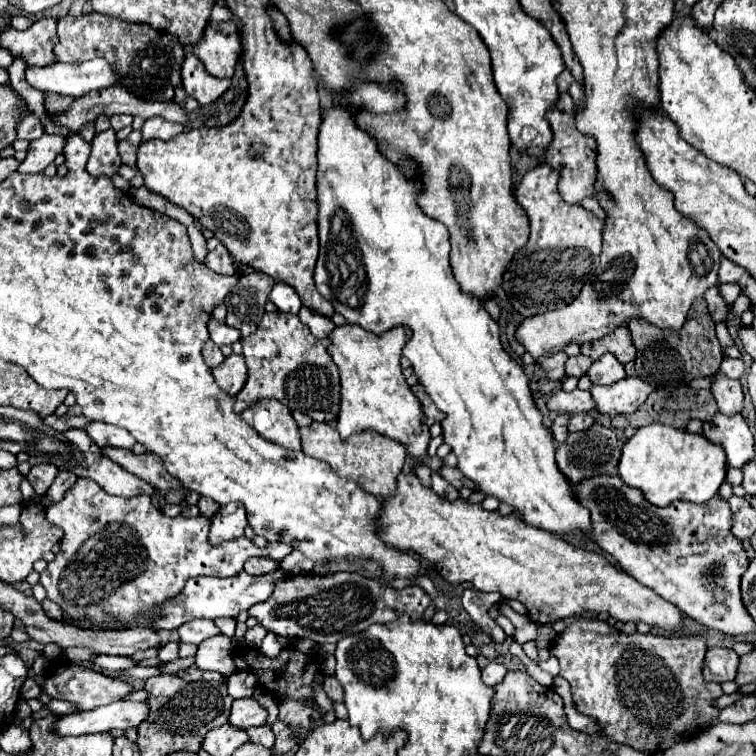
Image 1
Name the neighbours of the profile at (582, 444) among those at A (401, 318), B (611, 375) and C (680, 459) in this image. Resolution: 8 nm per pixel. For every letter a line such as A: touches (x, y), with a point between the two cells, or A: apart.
A: touches (561, 469)
B: apart
C: touches (619, 459)

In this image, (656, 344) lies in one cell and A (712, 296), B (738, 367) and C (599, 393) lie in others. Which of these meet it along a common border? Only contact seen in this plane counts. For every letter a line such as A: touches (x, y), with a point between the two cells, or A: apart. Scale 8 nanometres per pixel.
A: touches (708, 311)
B: touches (722, 362)
C: touches (646, 381)

